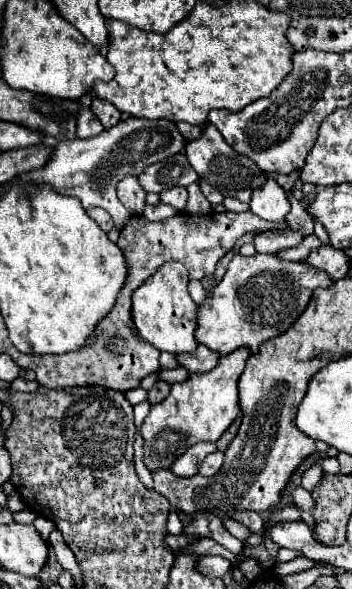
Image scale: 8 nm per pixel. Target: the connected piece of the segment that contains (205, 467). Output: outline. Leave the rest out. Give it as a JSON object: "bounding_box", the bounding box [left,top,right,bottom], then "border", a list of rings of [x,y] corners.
{"bounding_box":[200,450,224,476],"border":[[[220,450],[208,454],[208,456],[204,458],[204,462],[200,464],[200,474],[202,474],[202,476],[214,476],[214,474],[220,470],[222,462],[224,462],[224,454],[222,454]]]}

